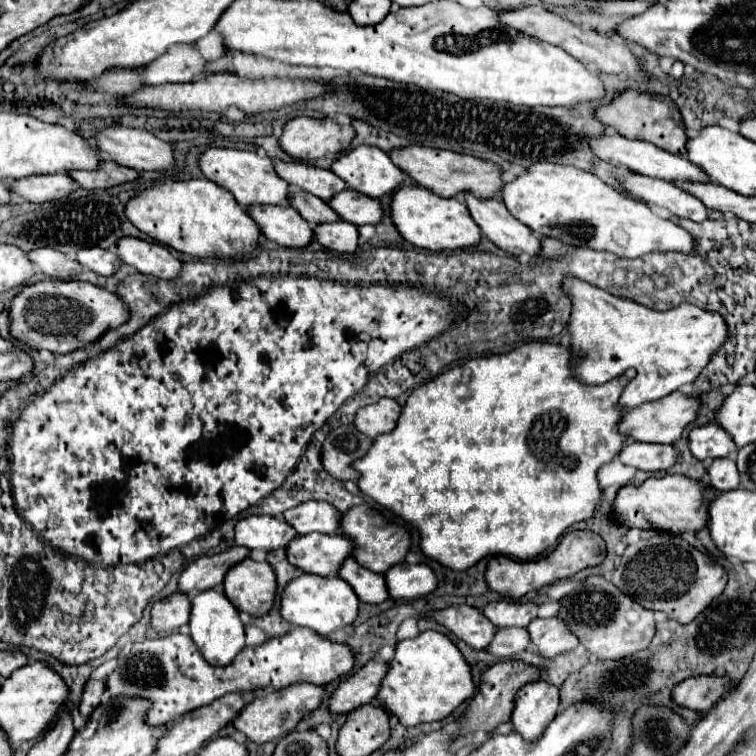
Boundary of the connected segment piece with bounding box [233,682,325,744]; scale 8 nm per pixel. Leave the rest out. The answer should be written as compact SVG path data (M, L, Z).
M297 682L297 684L291 684L283 690L279 690L279 694L255 696L239 712L239 716L235 718L233 724L239 732L243 732L249 740L253 740L257 744L279 740L281 736L289 734L305 716L309 716L313 710L317 710L323 702L323 696L325 696L325 686L311 686L307 682Z

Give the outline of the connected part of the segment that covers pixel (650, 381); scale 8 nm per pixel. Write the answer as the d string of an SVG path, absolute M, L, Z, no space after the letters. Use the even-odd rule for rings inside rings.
M565 276L561 288L571 298L569 334L575 360L579 360L575 362L577 366L573 366L575 378L585 384L603 384L621 376L627 368L637 370L637 376L621 394L619 404L625 412L647 400L659 400L685 384L693 384L703 366L715 356L715 350L729 338L721 314L701 310L693 304L659 312L633 300L617 298L575 276Z

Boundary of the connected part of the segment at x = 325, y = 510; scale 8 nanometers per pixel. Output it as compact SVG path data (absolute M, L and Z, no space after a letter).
M309 500L309 502L303 502L303 504L287 510L287 514L283 514L283 516L299 534L309 534L309 532L335 534L335 532L339 532L341 514L327 502Z

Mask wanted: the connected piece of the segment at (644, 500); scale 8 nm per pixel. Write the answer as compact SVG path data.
M665 474L661 478L647 478L641 486L623 486L613 504L615 520L629 528L655 528L673 534L699 532L707 526L707 506L719 492L703 480L693 480L683 474Z

